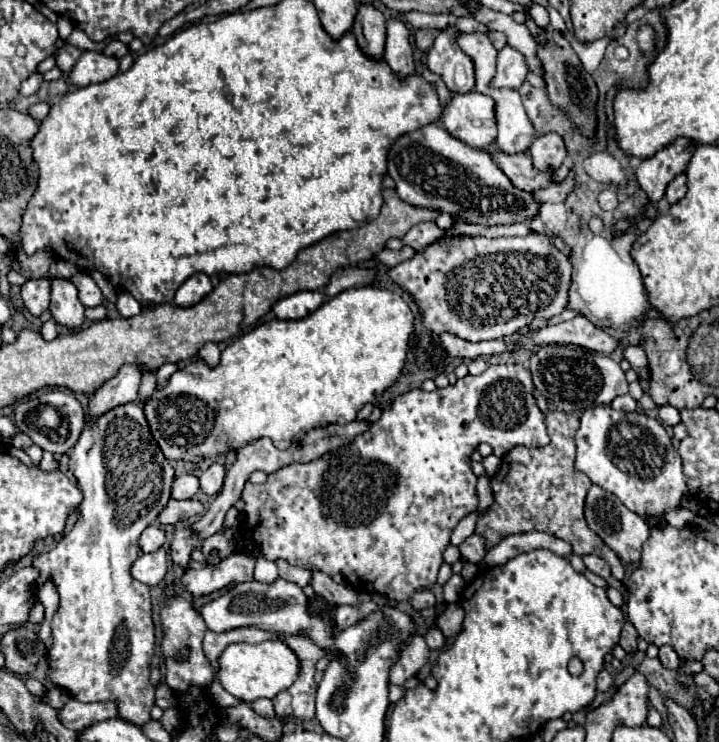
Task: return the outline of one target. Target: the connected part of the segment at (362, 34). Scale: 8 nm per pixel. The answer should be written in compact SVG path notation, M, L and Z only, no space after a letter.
M359 6L353 34L361 52L371 60L381 60L385 50L385 18L373 6Z

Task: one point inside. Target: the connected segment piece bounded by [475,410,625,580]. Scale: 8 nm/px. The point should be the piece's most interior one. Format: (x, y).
(539, 489)

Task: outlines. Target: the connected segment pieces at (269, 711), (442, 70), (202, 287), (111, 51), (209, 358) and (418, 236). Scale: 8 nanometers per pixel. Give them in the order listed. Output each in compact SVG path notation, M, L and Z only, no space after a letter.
M259 698L259 700L255 700L255 702L251 704L251 708L253 708L259 716L263 716L263 718L269 718L269 720L273 720L273 718L275 718L273 704L271 704L271 700L269 700L269 698Z
M445 28L427 54L427 68L441 76L451 92L467 94L475 90L475 74L471 58L457 46L455 38L459 32Z
M193 274L187 278L175 292L175 306L195 306L195 302L201 302L209 292L213 290L213 284L207 274Z
M119 40L109 42L109 44L105 46L105 50L103 50L105 56L113 56L113 58L123 58L127 52L129 52L129 48L127 48L123 42L119 42Z
M209 342L209 344L205 344L205 346L199 350L197 356L203 358L205 362L209 362L209 366L217 366L217 364L219 364L221 350L219 350L219 346L217 346L215 342Z
M423 222L423 224L413 226L403 236L403 242L405 242L405 246L411 246L415 252L419 252L419 250L425 250L431 242L435 242L443 236L445 236L445 232L441 228L437 228L435 222Z

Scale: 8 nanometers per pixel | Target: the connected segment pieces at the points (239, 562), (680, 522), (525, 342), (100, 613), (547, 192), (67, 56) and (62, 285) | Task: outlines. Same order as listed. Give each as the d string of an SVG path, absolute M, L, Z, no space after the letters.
M233 552L229 558L219 562L219 566L205 566L199 570L187 570L183 576L183 586L193 596L211 594L229 584L241 584L253 580L257 556L247 556L245 552Z
M679 508L679 510L669 510L669 512L665 512L663 516L665 516L665 518L669 520L669 524L673 524L675 528L689 526L689 522L693 522L693 518L695 518L693 512L685 512L683 508Z
M577 316L569 322L561 322L557 326L541 328L537 332L529 332L525 328L511 336L503 336L501 340L515 342L525 348L547 346L547 344L575 344L575 346L581 346L581 348L587 348L593 352L601 352L601 354L609 354L617 346L617 340L613 336L605 334L601 328L597 328L583 316Z
M129 402L107 410L97 420L85 420L81 438L69 456L69 470L83 490L83 502L77 508L79 520L55 550L33 560L33 566L41 572L39 584L51 576L61 600L59 610L51 620L53 644L49 646L47 680L57 688L67 690L67 694L79 702L113 700L117 702L119 718L143 726L151 720L149 710L155 704L155 688L149 682L149 662L155 650L155 624L151 618L149 588L143 582L137 582L129 568L137 558L137 540L141 532L155 522L157 514L169 502L173 468L155 444L143 410L137 402Z
M573 172L561 182L561 184L551 184L543 190L535 190L531 194L535 194L535 198L539 198L539 202L563 202L565 196L571 192L575 184L575 178L573 178Z
M65 44L65 46L57 52L57 66L59 66L65 74L69 74L81 54L83 54L83 52L81 52L79 48L75 48L75 46L71 46L71 44Z
M67 280L51 282L51 316L55 324L75 332L85 322L85 308L77 298L77 288Z

